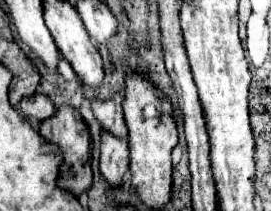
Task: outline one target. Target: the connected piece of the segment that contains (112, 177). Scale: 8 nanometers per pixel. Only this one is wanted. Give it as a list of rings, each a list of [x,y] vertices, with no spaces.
[[[102,133],[100,149],[100,173],[112,185],[120,187],[128,173],[128,141],[114,139],[114,135]]]

